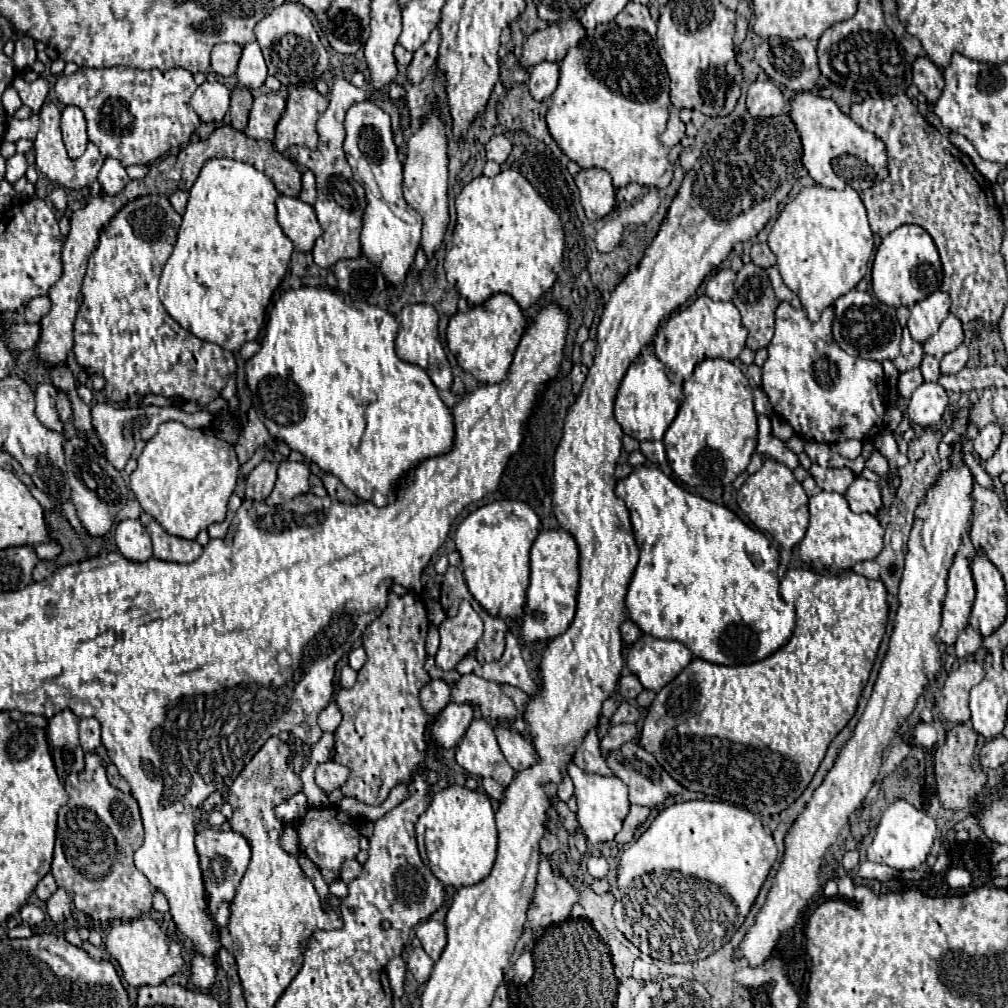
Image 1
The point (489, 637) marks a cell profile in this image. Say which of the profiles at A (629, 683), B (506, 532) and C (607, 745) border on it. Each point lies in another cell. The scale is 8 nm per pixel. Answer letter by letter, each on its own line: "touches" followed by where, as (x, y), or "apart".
A: apart
B: touches (491, 613)
C: apart

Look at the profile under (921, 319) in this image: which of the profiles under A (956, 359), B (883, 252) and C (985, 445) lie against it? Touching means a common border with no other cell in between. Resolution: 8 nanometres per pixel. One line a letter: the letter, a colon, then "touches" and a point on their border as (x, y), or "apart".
A: apart
B: touches (924, 298)
C: apart

